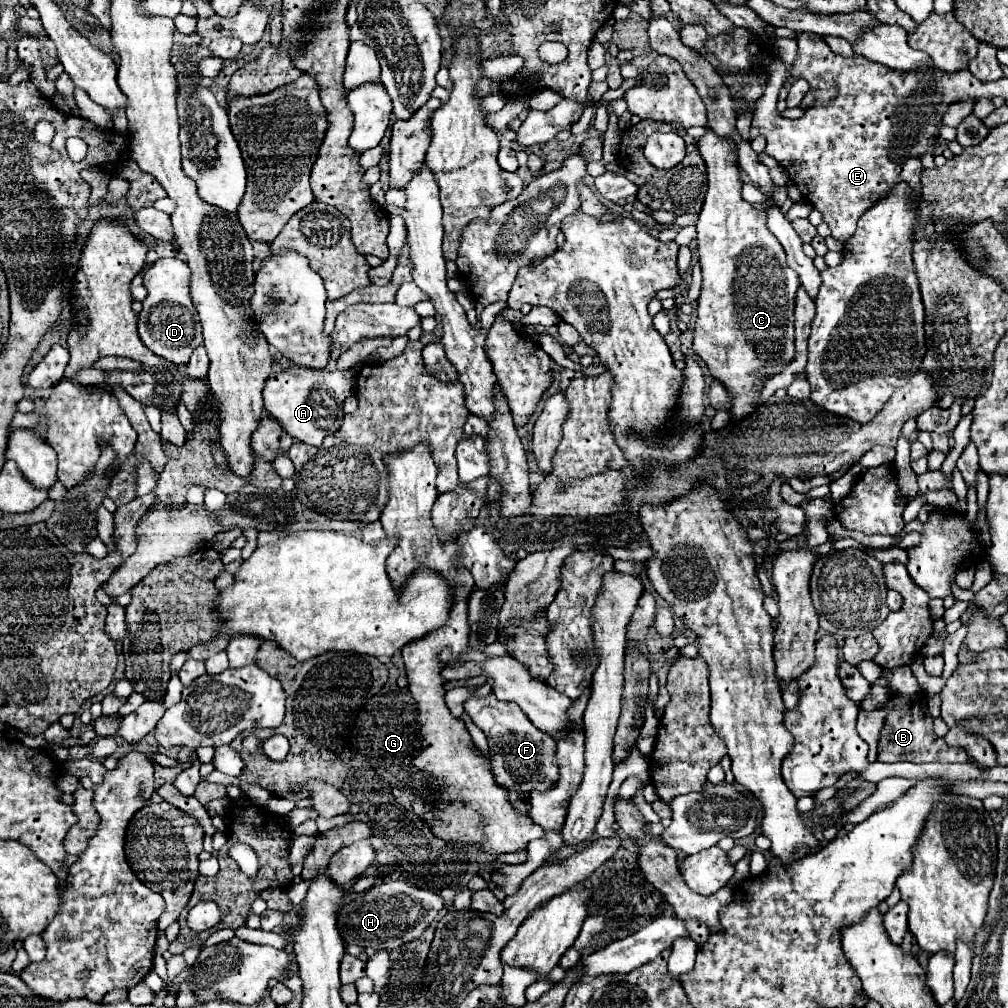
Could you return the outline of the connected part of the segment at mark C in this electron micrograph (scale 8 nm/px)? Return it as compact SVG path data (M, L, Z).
M707 128L705 136L697 138L695 142L707 166L709 188L697 222L697 250L703 272L703 288L697 300L699 308L693 330L693 352L707 364L709 374L729 390L733 398L729 406L729 416L731 422L737 422L745 420L759 406L759 394L767 382L765 378L783 372L783 368L795 356L793 302L801 282L797 272L787 266L783 246L769 232L765 212L753 208L741 198L743 178L737 162L735 140L729 136L717 136L711 128Z

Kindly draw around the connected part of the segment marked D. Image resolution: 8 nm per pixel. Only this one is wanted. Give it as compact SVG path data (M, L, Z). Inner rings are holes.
M161 258L153 266L145 266L145 286L149 290L139 312L139 334L143 344L173 364L187 364L193 350L203 344L201 322L189 294L191 270L177 258Z

